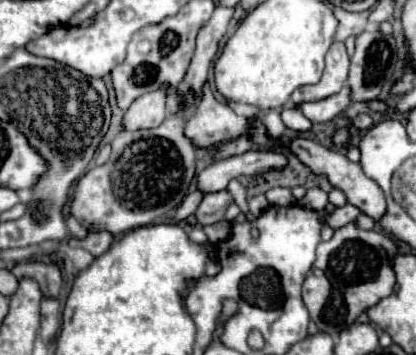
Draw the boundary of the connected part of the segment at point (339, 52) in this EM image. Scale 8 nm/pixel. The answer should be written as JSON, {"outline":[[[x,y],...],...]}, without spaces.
{"outline":[[[333,43],[327,57],[325,57],[325,71],[323,77],[317,85],[307,85],[299,87],[293,95],[291,101],[295,107],[305,101],[321,101],[329,95],[335,95],[341,91],[341,87],[347,83],[347,71],[349,71],[349,57],[345,51],[345,43]]]}

